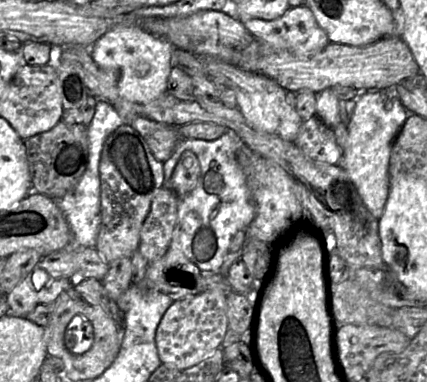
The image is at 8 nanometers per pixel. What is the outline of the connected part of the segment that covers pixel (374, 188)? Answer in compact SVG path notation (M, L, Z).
M383 90L360 92L347 124L347 139L338 164L354 183L369 212L379 219L389 196L391 180L389 160L392 144L405 123L409 112L395 95Z

